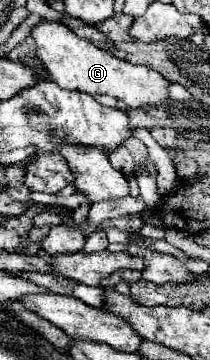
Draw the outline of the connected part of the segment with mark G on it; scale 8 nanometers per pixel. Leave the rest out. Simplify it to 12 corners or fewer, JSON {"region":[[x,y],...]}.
{"region":[[61,22],[33,28],[51,80],[125,108],[169,100],[169,80]]}

